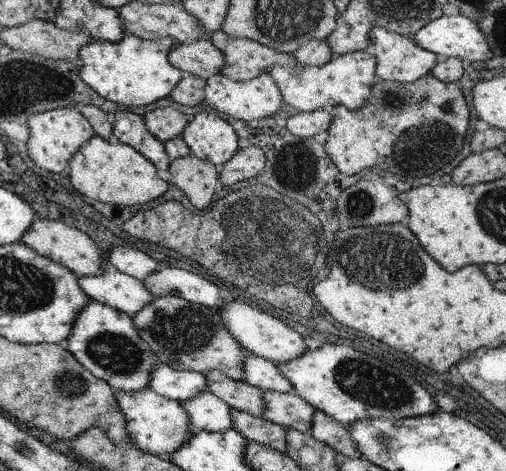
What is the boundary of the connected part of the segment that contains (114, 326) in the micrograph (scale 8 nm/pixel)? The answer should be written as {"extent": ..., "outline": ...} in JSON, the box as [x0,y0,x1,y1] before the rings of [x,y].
{"extent":[63,300,157,391],"outline":[[[91,300],[87,305],[81,308],[81,312],[76,315],[72,323],[71,333],[63,343],[76,360],[89,370],[97,379],[106,381],[113,391],[142,390],[147,387],[150,371],[157,365],[157,359],[147,342],[139,337],[132,316],[122,311],[113,309],[108,305]]]}

